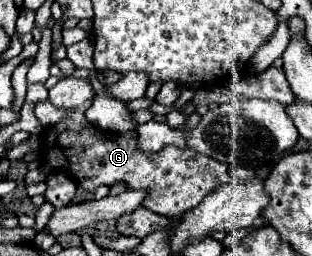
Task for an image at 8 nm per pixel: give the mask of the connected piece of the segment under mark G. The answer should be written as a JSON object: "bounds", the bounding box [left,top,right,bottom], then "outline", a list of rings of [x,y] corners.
{"bounds":[41,77,233,215],"outline":[[[65,77],[55,87],[49,89],[49,101],[55,107],[65,109],[69,115],[55,123],[53,127],[43,129],[41,145],[41,167],[51,171],[67,171],[85,191],[93,193],[99,185],[125,183],[127,189],[145,189],[147,197],[143,207],[159,215],[181,215],[203,201],[207,193],[215,187],[229,183],[233,177],[229,165],[223,165],[207,155],[195,153],[193,149],[175,149],[167,147],[163,153],[139,153],[137,133],[109,133],[91,125],[85,117],[85,111],[91,107],[95,91],[89,81],[77,77]]]}

